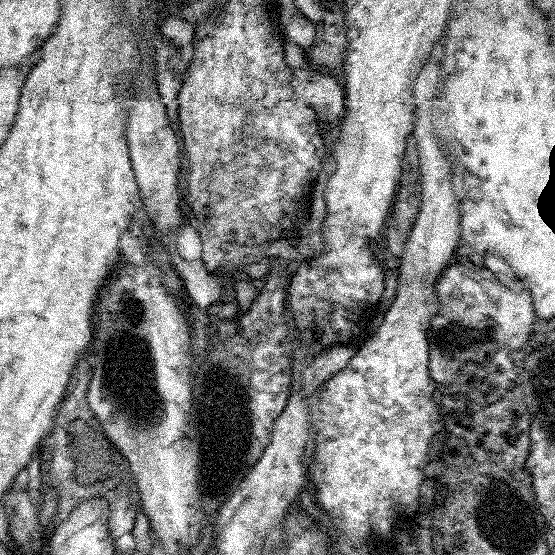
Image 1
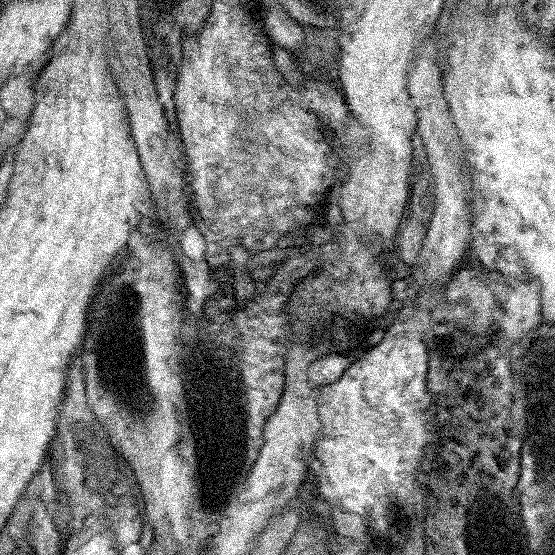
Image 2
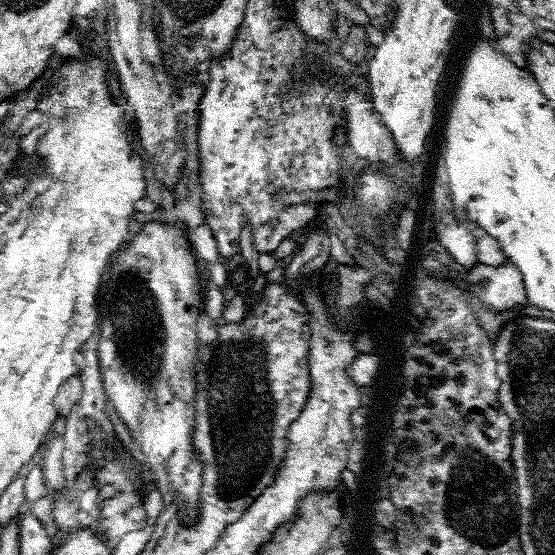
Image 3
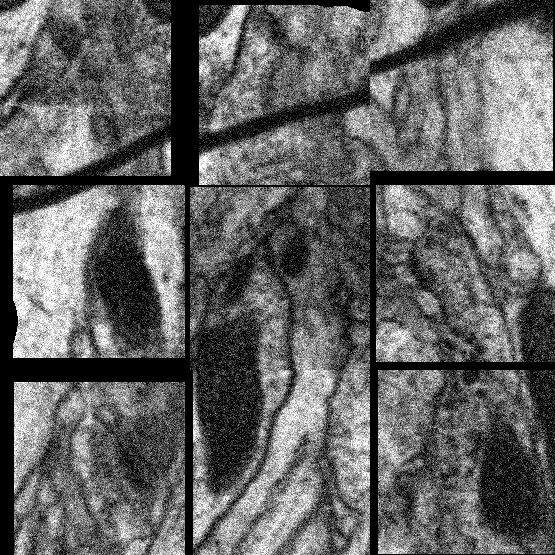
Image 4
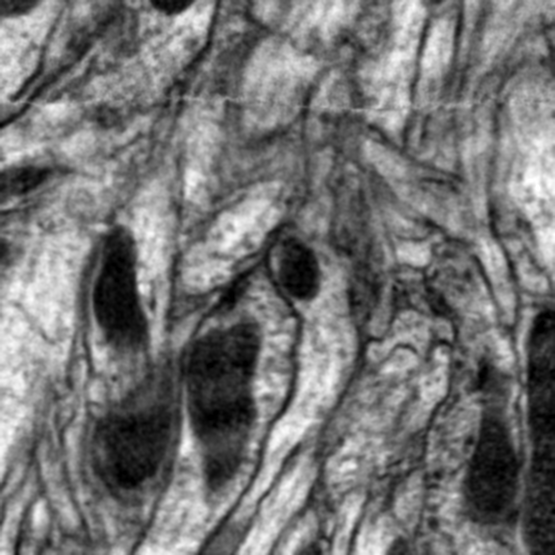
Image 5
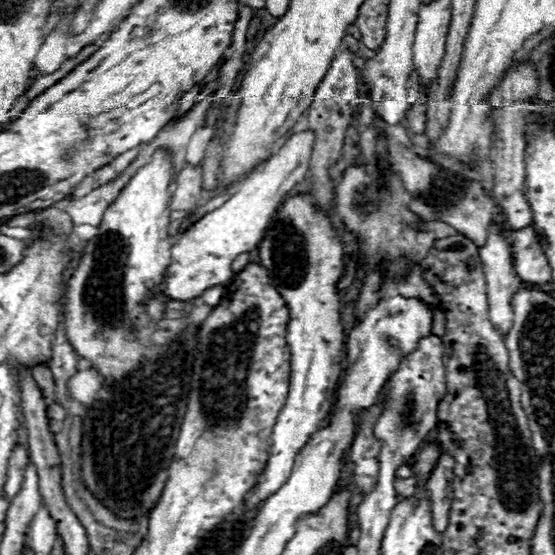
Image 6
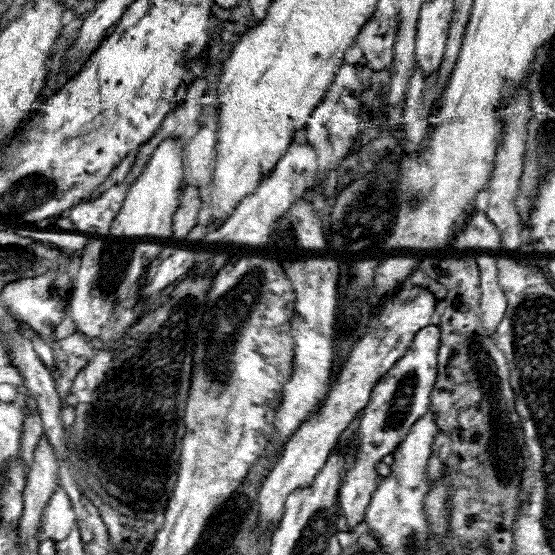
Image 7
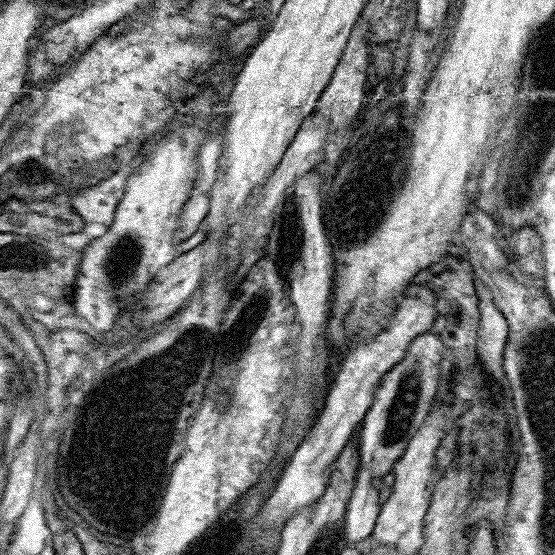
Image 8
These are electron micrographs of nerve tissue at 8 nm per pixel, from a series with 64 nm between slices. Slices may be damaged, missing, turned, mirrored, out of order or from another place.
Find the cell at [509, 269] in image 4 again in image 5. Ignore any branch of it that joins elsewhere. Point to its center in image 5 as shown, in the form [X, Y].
[533, 278]

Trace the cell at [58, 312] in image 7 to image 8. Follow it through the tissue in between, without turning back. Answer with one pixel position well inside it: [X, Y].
[43, 304]

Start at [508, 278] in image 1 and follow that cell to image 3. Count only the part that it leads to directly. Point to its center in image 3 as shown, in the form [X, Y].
[489, 250]

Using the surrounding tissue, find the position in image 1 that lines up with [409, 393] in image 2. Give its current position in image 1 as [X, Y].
[411, 382]

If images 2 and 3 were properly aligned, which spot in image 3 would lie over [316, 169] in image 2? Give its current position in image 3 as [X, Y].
[321, 166]

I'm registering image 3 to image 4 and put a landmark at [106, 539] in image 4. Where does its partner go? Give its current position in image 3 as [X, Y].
[99, 534]

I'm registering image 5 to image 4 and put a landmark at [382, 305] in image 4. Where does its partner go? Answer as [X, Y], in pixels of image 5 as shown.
[398, 332]

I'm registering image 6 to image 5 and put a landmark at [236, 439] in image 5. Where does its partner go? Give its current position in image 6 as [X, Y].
[239, 437]

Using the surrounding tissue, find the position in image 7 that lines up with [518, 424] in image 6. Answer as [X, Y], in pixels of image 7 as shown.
[508, 406]

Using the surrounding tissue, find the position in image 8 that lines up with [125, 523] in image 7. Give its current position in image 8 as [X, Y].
[102, 541]

